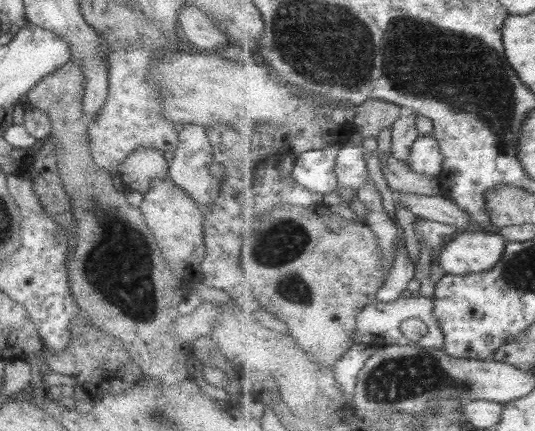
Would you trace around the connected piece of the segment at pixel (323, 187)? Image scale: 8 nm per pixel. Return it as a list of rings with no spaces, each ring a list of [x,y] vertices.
[[[331,145],[327,148],[304,151],[294,158],[294,169],[291,180],[297,185],[306,187],[313,194],[329,194],[334,190],[340,192],[345,202],[358,197],[354,191],[348,191],[339,185],[336,176],[338,151],[341,147]]]

